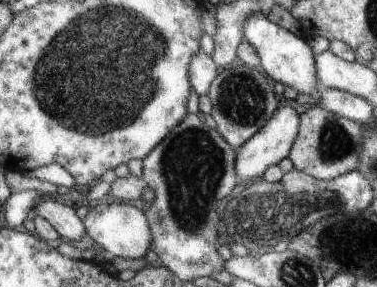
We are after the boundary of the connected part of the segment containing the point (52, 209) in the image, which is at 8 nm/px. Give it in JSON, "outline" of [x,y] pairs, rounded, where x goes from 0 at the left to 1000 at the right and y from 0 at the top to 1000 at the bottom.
{"outline":[[[106,693],[88,739],[125,763],[159,812],[167,836],[180,847],[218,840],[228,826],[231,805],[223,767],[202,749],[202,728],[164,714],[138,693]]]}

